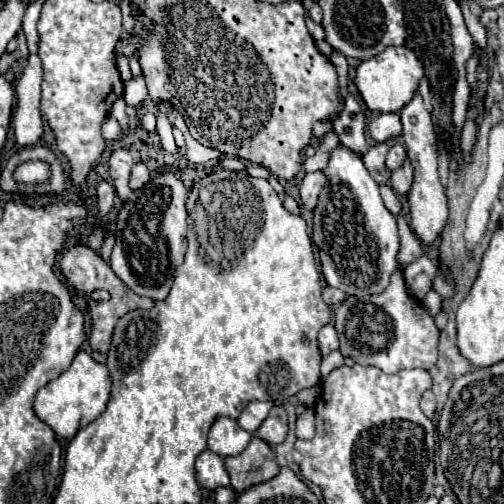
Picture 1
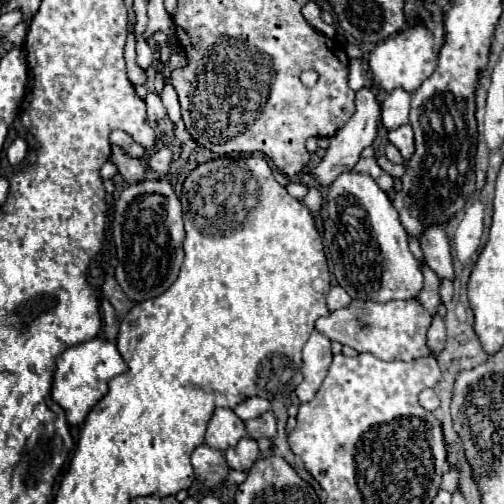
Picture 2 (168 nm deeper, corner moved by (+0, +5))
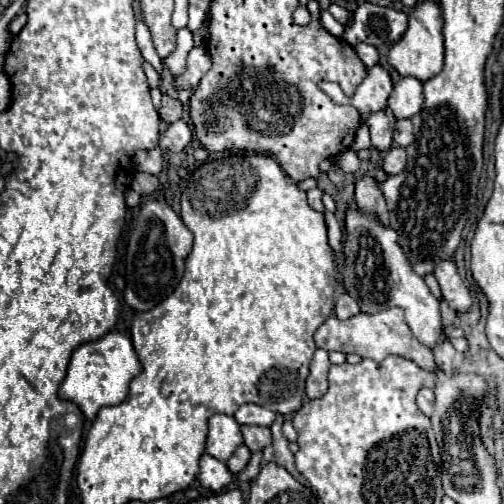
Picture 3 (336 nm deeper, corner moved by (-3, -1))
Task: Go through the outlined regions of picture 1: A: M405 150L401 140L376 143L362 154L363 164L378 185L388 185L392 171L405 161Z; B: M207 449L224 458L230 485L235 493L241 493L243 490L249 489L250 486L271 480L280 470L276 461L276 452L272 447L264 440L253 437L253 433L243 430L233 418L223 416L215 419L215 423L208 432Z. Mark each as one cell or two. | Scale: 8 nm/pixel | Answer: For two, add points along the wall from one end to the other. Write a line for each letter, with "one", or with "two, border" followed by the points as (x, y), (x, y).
A: two, border (396, 140), (387, 150), (385, 157), (385, 165), (391, 171)
B: two, border (254, 437), (239, 453), (224, 458)

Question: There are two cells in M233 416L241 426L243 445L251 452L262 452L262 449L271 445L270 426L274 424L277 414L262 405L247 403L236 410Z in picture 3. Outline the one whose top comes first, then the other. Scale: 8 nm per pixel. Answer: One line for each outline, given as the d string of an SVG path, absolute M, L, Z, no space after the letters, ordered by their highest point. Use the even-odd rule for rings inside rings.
M247 403L236 410L233 416L240 426L257 425L270 428L274 424L277 414L269 411L267 407L262 407L262 405Z
M257 425L241 426L243 445L246 445L251 452L262 452L265 447L272 443L272 433L269 427Z

